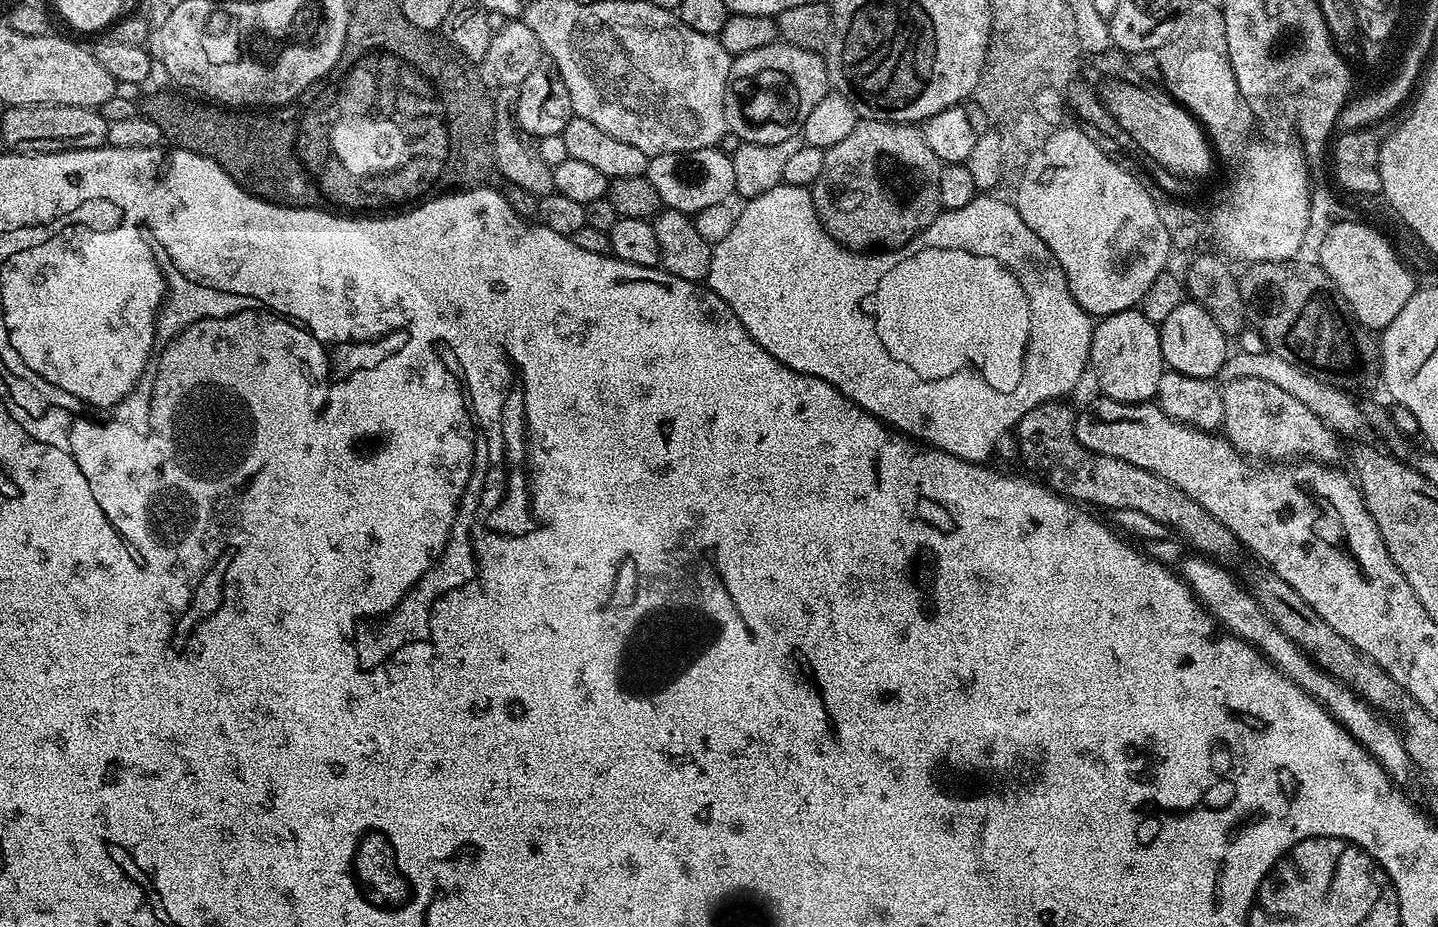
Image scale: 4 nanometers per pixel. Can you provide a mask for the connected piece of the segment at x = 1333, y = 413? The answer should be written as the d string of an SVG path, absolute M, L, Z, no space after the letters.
M1239 350L1233 351L1220 367L1218 376L1224 382L1238 378L1262 378L1262 382L1270 382L1273 386L1286 390L1286 394L1294 394L1294 398L1298 398L1302 406L1310 406L1310 411L1318 414L1324 425L1341 437L1356 436L1366 428L1366 417L1361 407L1358 404L1356 406L1345 389L1329 384L1327 380L1314 378L1314 374L1302 370L1302 366L1294 366L1294 362L1286 362L1286 358L1278 358L1278 354L1273 352L1266 350L1262 354L1246 354Z

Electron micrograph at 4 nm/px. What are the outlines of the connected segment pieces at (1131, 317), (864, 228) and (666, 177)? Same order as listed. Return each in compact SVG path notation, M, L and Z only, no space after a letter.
M1127 308L1118 314L1103 317L1092 329L1092 345L1090 346L1090 372L1096 375L1096 384L1103 395L1109 396L1123 404L1147 404L1155 397L1158 382L1161 381L1166 365L1162 358L1160 330L1150 318L1139 308Z
M862 118L847 138L842 138L838 146L825 151L822 174L818 174L816 183L810 189L814 210L824 229L853 252L903 248L919 232L926 230L942 211L938 198L941 167L934 150L926 146L926 138L919 127Z
M719 147L658 154L648 161L646 173L650 186L658 190L658 198L664 208L695 214L706 206L725 203L736 191L732 158L722 154Z

